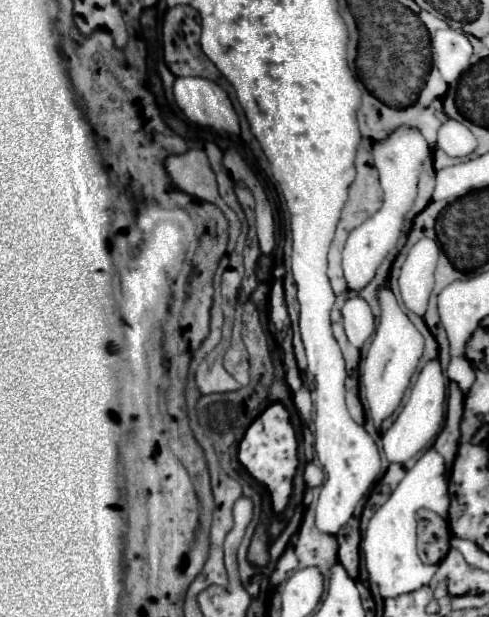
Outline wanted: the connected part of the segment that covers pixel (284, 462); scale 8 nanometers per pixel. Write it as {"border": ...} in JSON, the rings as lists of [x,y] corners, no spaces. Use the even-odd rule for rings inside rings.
{"border":[[[275,402],[271,404],[245,432],[241,444],[239,444],[239,462],[249,470],[253,478],[263,482],[273,500],[273,510],[281,512],[287,506],[291,486],[293,486],[293,474],[297,470],[297,438],[295,430],[289,420],[289,412],[285,410],[283,404]]]}

